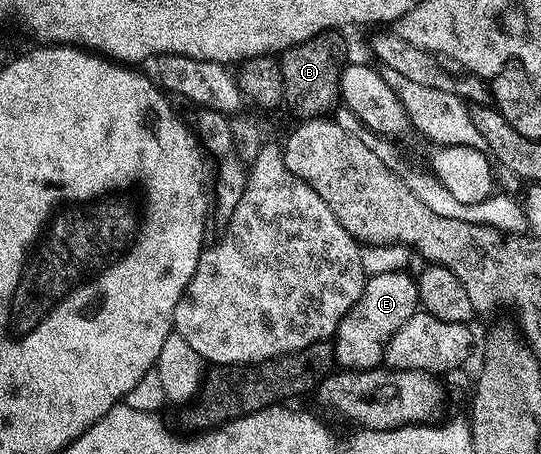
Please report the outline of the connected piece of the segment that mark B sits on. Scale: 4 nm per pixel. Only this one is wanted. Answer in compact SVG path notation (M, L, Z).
M337 31L320 33L303 43L291 46L291 48L280 54L281 78L283 79L283 87L285 88L284 104L286 106L290 105L298 113L298 118L312 119L314 117L325 117L326 115L332 114L329 112L332 111L333 104L338 104L341 96L341 72L343 62L346 60L346 58L344 59L345 41L341 36L342 34Z

